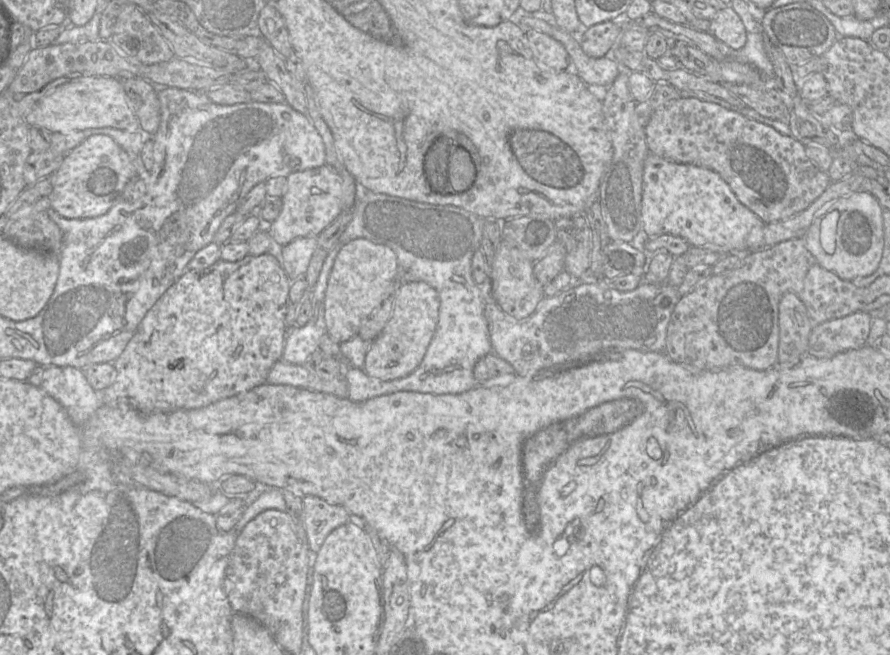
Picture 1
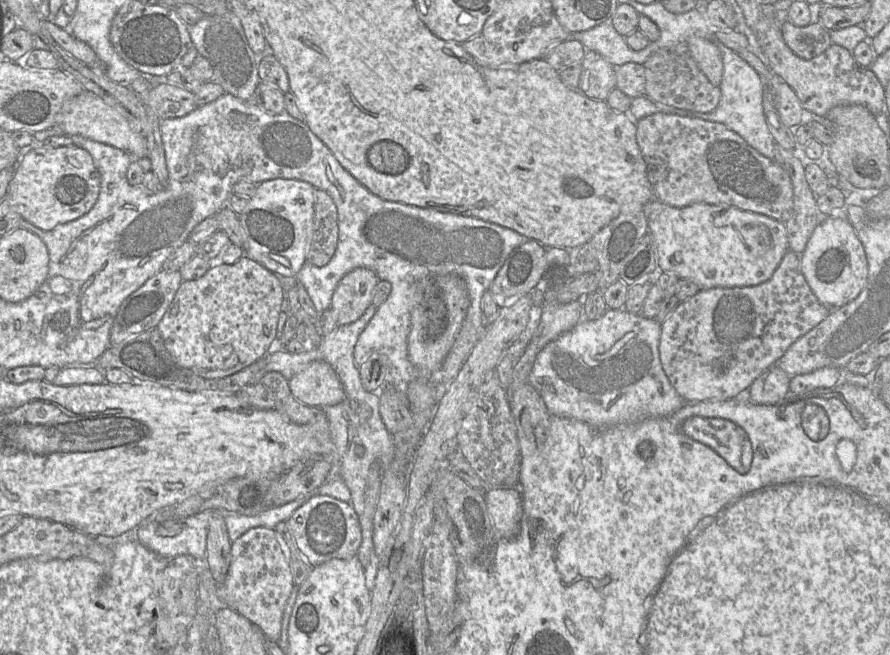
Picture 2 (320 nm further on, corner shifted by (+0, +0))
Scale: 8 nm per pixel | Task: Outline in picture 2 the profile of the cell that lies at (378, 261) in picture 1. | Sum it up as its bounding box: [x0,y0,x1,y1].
[331,268,379,325]

